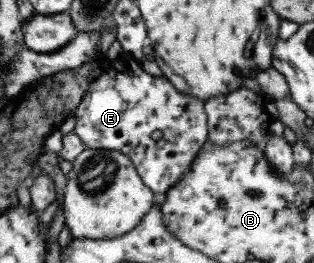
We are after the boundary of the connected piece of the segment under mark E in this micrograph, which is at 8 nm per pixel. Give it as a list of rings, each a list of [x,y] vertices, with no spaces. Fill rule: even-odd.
[[[114,58],[107,63],[108,72],[128,74],[128,82],[116,84],[114,76],[99,74],[72,112],[75,116],[73,133],[85,148],[124,153],[141,182],[154,195],[162,195],[189,169],[207,139],[203,102],[178,92],[162,75],[146,73],[138,62],[136,68],[130,68],[130,58]]]

